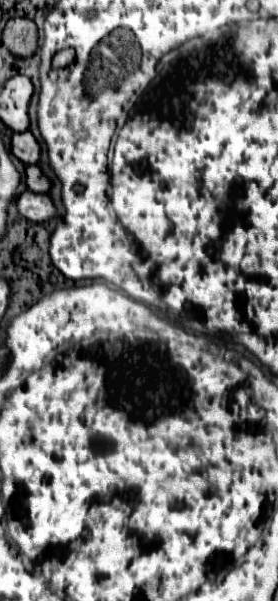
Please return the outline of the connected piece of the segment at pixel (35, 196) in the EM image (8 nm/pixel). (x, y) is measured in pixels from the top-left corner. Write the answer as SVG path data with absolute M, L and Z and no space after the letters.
M25 191L17 199L17 207L19 207L19 213L33 223L45 223L45 221L57 217L57 209L55 209L49 195L39 195L39 193L33 193L33 191Z

